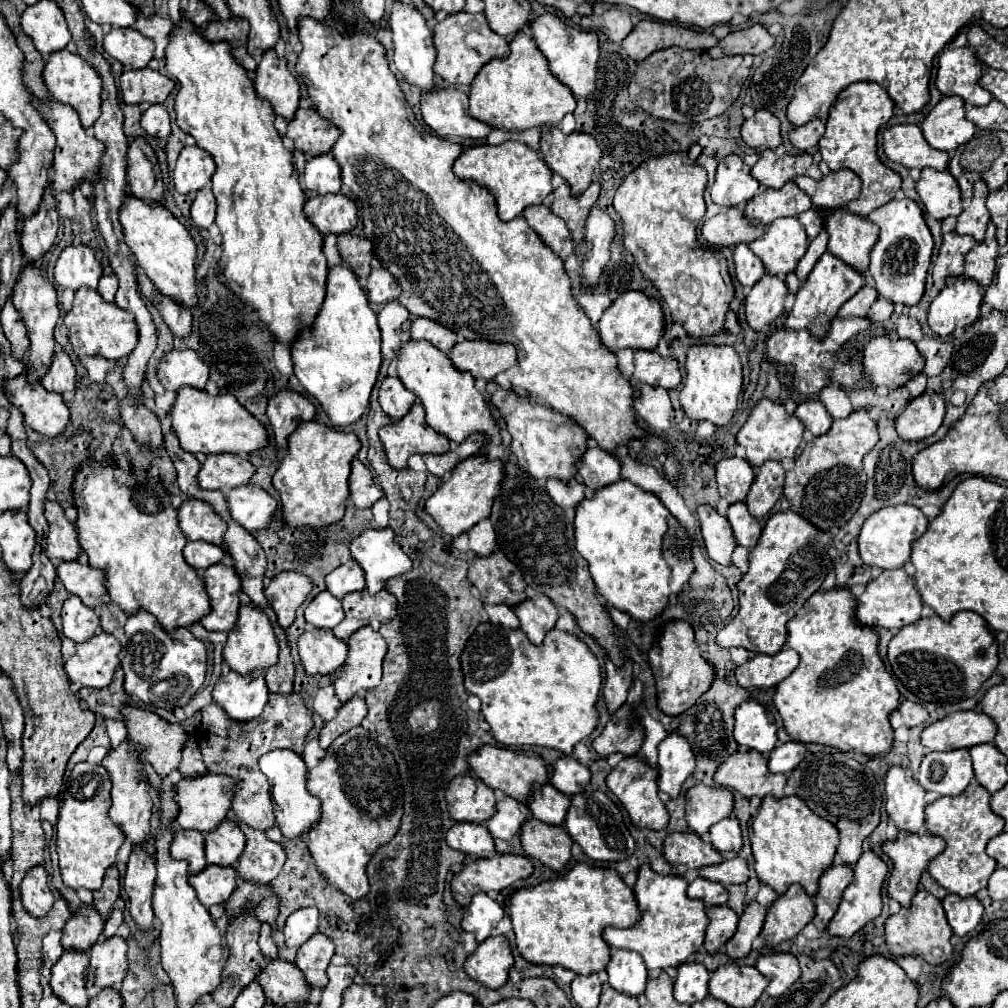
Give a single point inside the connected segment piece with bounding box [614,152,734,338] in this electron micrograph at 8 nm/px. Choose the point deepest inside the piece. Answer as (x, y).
(661, 203)

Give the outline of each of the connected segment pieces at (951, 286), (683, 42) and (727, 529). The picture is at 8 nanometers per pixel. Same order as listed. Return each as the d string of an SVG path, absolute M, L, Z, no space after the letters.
M956 276L946 280L944 290L932 300L928 310L930 330L950 336L956 328L966 328L980 318L982 294L976 280Z
M642 20L622 42L622 48L628 52L632 60L644 60L652 52L680 46L680 48L702 48L708 50L718 44L718 38L710 32L696 32L686 26L670 24L670 22L656 22L656 20Z
M698 506L698 516L702 524L702 538L706 544L708 558L722 566L732 566L732 552L738 546L734 540L732 526L728 524L726 516L718 514L710 506Z

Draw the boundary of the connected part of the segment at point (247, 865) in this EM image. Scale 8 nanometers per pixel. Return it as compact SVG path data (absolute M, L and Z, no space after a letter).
M230 809L227 818L233 820L240 826L240 830L246 836L246 848L242 852L242 856L238 858L238 868L236 872L244 878L244 880L252 880L252 882L272 882L276 872L282 870L284 860L286 860L286 852L280 844L272 842L266 838L266 834L262 830L252 830L246 828Z

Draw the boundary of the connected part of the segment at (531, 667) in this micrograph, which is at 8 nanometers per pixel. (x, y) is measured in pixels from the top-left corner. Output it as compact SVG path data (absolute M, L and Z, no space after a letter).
M478 624L476 632L466 642L462 652L462 672L464 686L468 694L476 694L482 702L482 716L486 718L492 736L504 746L546 746L564 752L566 756L558 758L550 770L550 784L556 786L562 794L574 796L574 792L584 792L590 784L590 770L572 758L572 748L576 742L586 740L598 724L596 700L600 694L602 678L600 664L590 648L578 640L574 634L552 628L540 646L534 646L528 636L516 628L502 628L496 624Z

